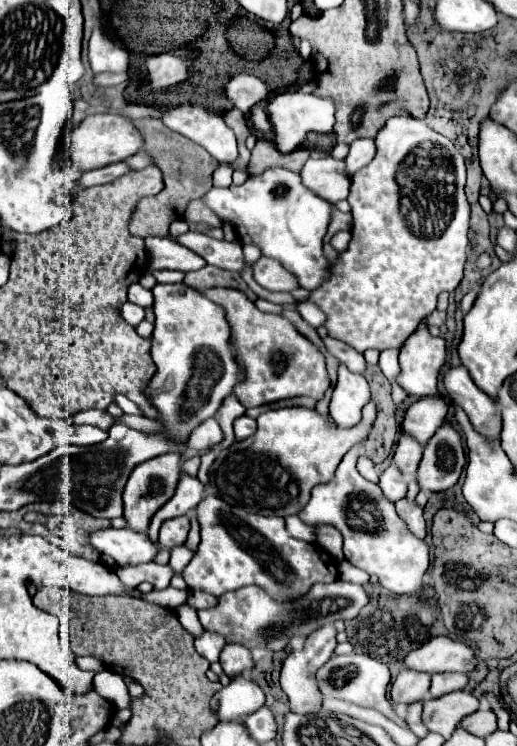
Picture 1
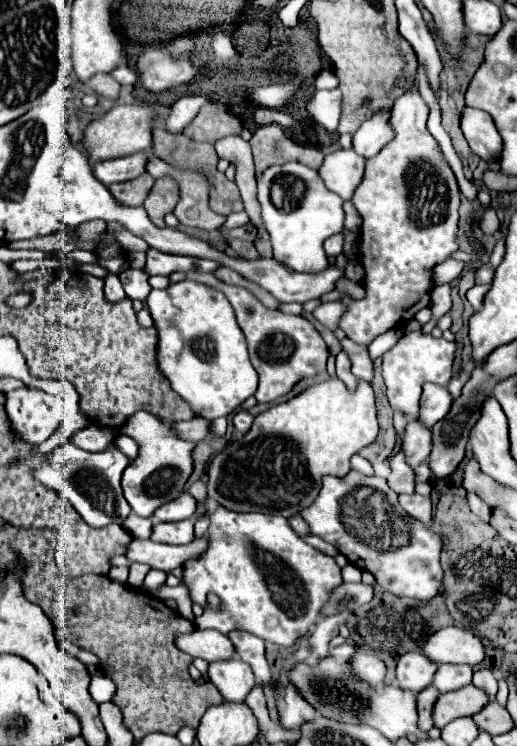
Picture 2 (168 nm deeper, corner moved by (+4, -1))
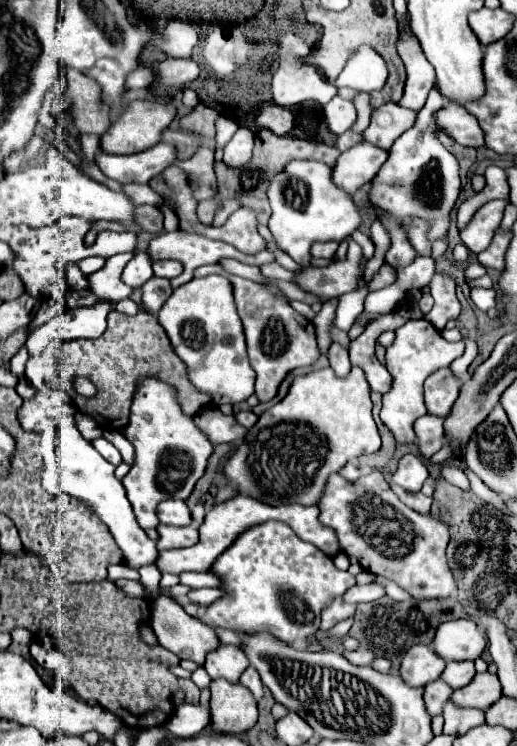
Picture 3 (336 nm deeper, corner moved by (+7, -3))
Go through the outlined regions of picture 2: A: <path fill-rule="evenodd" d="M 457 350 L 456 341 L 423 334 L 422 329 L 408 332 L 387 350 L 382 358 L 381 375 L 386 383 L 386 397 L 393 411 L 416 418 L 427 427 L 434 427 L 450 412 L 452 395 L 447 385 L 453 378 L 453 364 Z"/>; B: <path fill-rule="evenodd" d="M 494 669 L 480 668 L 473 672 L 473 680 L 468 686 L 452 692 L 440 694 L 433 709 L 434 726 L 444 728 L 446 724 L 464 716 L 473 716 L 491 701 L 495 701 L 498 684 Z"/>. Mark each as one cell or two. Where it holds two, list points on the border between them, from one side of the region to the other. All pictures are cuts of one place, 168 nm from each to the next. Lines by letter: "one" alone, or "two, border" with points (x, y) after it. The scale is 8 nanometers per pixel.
A: two, border (446, 385), (427, 381), (422, 386), (416, 418)
B: two, border (472, 683), (481, 687), (491, 700)

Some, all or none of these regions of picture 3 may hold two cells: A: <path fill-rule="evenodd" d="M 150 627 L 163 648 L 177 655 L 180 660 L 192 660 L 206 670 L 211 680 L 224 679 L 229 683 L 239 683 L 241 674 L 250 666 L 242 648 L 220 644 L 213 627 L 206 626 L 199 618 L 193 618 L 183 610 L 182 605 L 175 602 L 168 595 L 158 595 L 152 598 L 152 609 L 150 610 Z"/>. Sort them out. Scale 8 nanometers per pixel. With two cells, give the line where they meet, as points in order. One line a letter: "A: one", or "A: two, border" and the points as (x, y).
A: two, border (220, 644), (206, 656), (202, 667)

